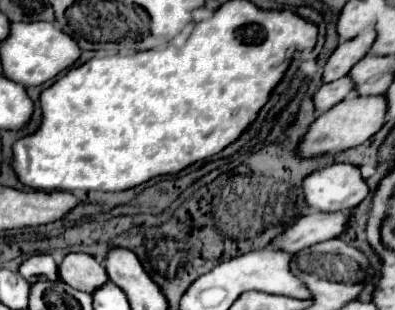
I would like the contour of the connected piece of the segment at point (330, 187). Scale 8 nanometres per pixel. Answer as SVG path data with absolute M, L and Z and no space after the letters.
M331 165L307 175L301 183L305 205L313 211L335 213L357 207L369 193L365 179L353 165Z

